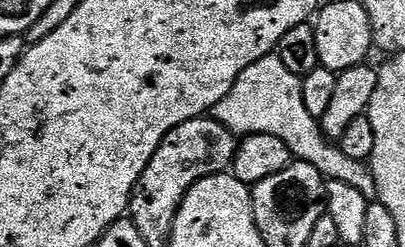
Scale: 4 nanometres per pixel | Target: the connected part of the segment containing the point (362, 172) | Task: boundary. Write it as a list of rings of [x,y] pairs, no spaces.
[[[278,53],[266,54],[257,60],[257,64],[249,64],[249,68],[237,76],[237,84],[229,88],[229,96],[225,96],[225,100],[215,105],[213,116],[236,136],[277,136],[277,140],[283,141],[285,148],[289,148],[292,159],[313,164],[323,178],[349,184],[369,200],[378,199],[377,180],[373,180],[370,165],[345,156],[338,144],[325,137],[320,119],[309,116],[305,99],[301,97],[302,83],[302,78],[293,76],[293,72],[281,64]]]

